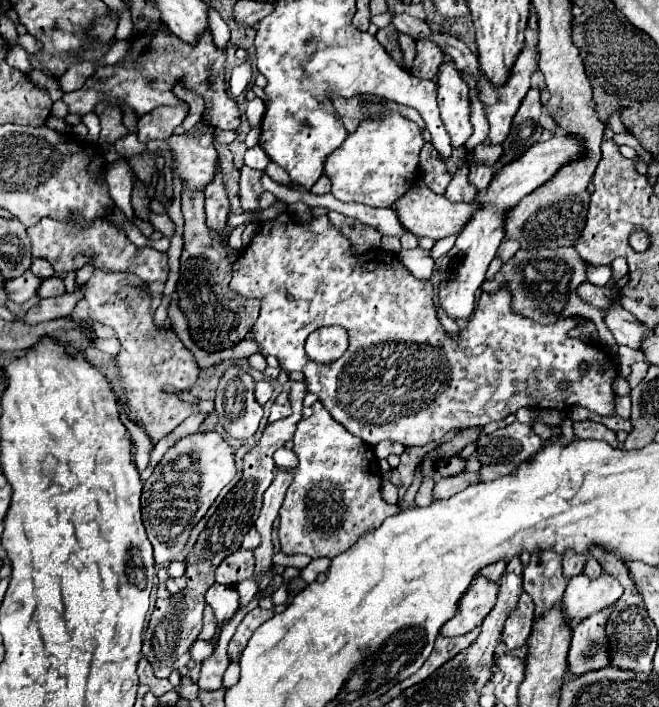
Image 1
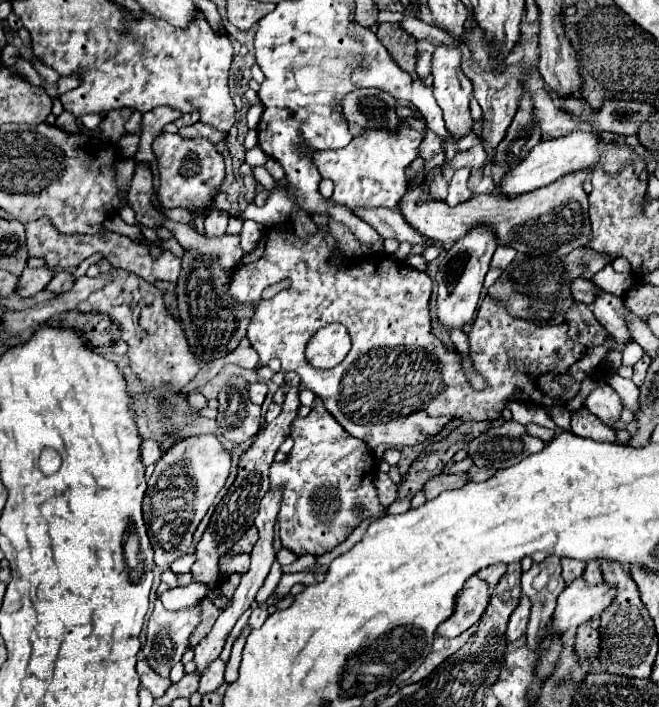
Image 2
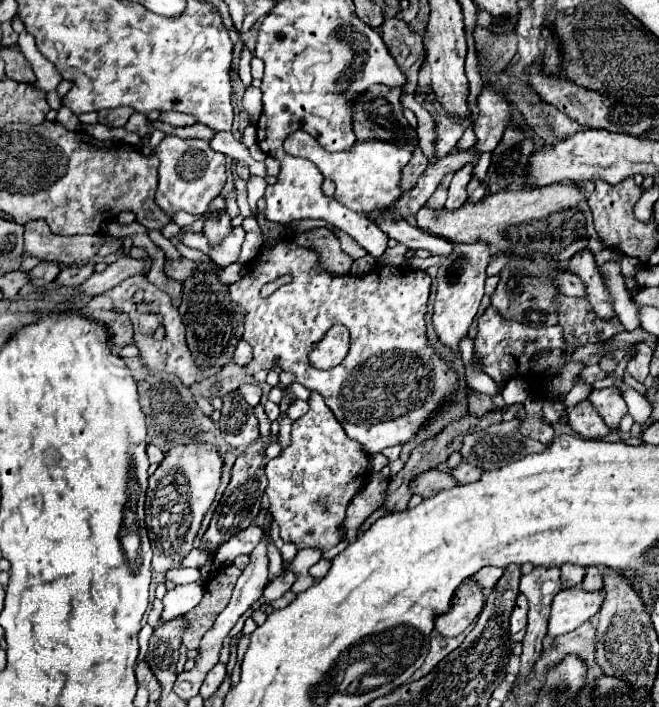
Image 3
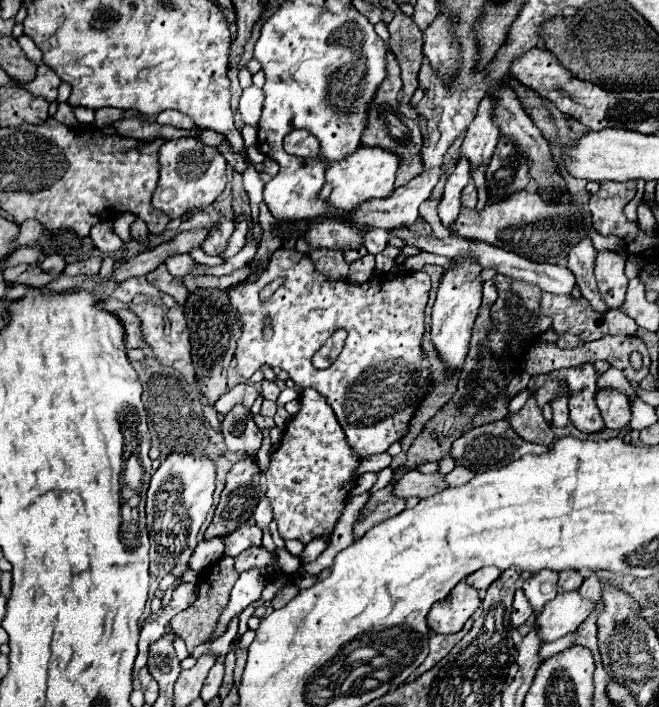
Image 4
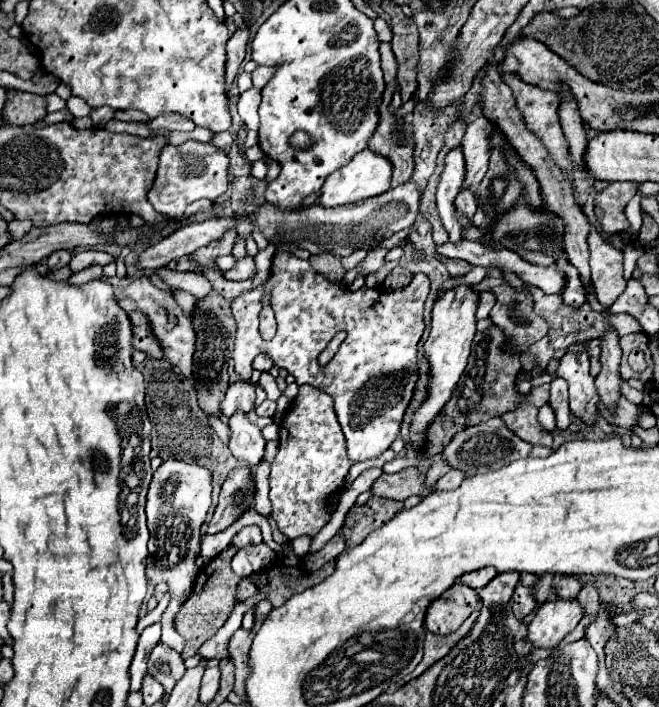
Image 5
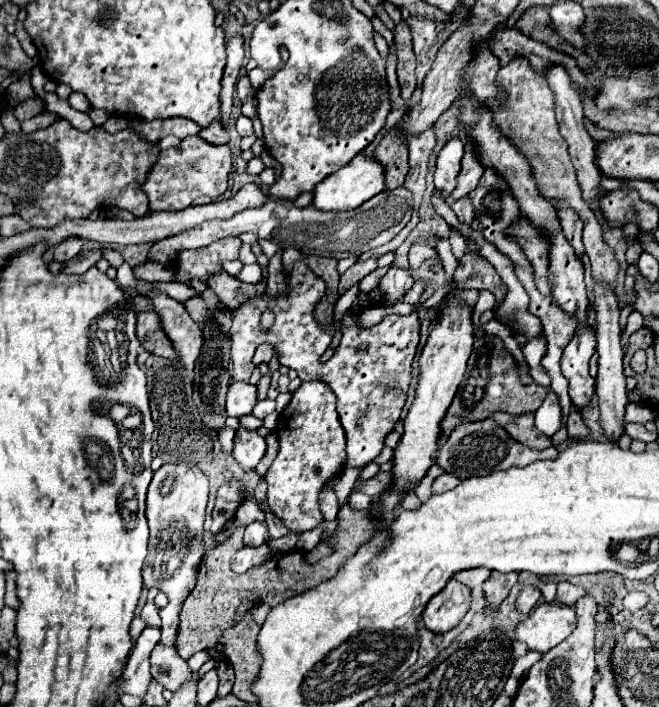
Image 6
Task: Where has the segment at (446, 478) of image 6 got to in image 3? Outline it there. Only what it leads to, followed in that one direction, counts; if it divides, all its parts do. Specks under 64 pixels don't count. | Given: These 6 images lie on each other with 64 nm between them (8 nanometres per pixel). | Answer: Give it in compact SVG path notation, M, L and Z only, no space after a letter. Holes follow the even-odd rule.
M462 462L458 468L452 470L452 478L458 482L458 484L468 484L468 482L474 482L482 476L482 470L472 466L472 464L466 464Z

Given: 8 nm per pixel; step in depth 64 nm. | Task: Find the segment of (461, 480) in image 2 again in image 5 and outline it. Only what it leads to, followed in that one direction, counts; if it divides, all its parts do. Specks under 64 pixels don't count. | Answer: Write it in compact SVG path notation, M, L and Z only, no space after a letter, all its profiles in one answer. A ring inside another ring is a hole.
M406 468L398 474L382 474L370 488L374 496L384 496L392 500L406 500L408 496L428 496L434 488L424 488L424 474L416 468Z

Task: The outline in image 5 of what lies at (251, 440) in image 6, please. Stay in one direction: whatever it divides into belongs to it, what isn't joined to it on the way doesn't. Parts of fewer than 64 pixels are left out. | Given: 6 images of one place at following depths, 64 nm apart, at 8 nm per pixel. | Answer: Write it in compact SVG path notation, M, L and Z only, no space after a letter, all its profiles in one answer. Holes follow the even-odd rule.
M236 412L236 416L230 418L230 430L230 452L234 458L242 464L256 466L262 460L266 446L260 428L250 424L242 412Z

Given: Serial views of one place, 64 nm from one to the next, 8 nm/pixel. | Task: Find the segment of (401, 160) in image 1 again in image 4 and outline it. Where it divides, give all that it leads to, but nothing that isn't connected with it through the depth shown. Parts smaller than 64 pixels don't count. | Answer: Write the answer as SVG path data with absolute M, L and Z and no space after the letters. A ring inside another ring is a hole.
M292 130L284 138L284 148L288 154L302 158L320 158L318 140L312 134L308 134L306 130ZM360 146L352 156L342 160L340 164L334 164L332 168L328 168L326 182L332 184L332 192L326 202L334 208L348 210L368 198L386 198L394 190L396 170L398 170L398 160L396 160L396 156L392 156L392 152L384 152L382 148Z

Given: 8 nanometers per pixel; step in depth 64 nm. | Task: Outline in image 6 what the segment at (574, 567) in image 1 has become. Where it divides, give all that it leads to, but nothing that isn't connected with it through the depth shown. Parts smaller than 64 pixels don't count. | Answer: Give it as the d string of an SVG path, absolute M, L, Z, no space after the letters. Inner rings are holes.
M560 582L560 584L558 584L556 600L558 600L560 604L574 606L574 604L578 602L578 598L580 598L580 596L584 596L584 594L586 594L586 592L584 592L584 588L580 588L580 586L572 586L572 584L568 584L568 582Z

